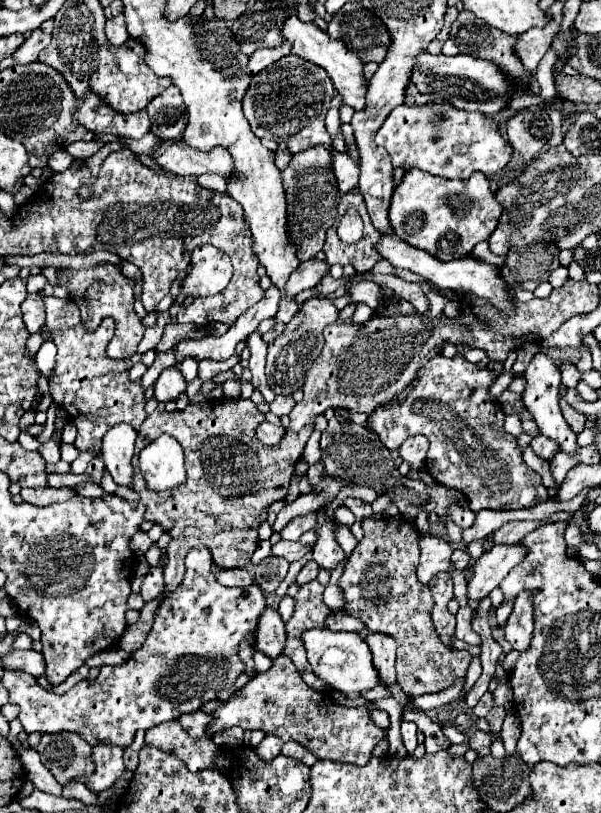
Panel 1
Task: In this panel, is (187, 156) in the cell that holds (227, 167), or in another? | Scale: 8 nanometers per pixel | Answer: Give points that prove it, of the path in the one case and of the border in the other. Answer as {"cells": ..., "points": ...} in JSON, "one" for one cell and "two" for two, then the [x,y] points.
{"cells":"one","points":[[207,163]]}

